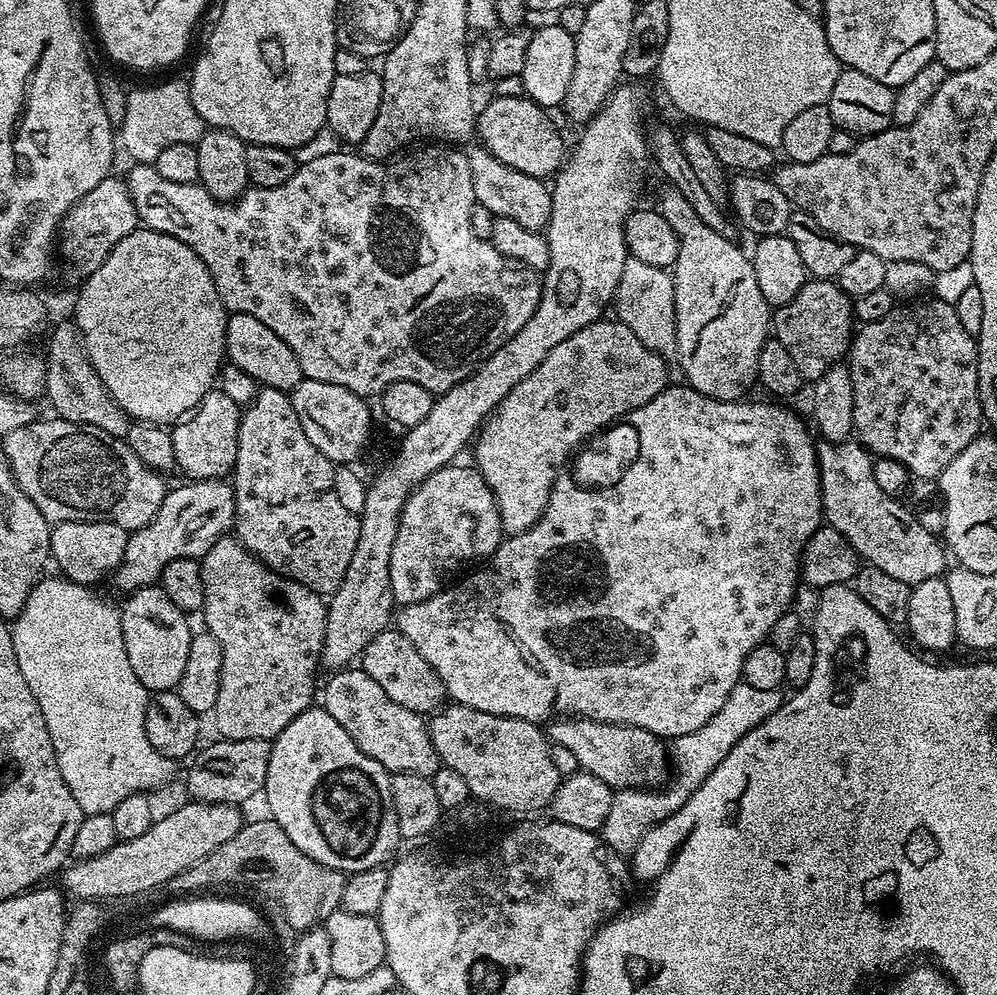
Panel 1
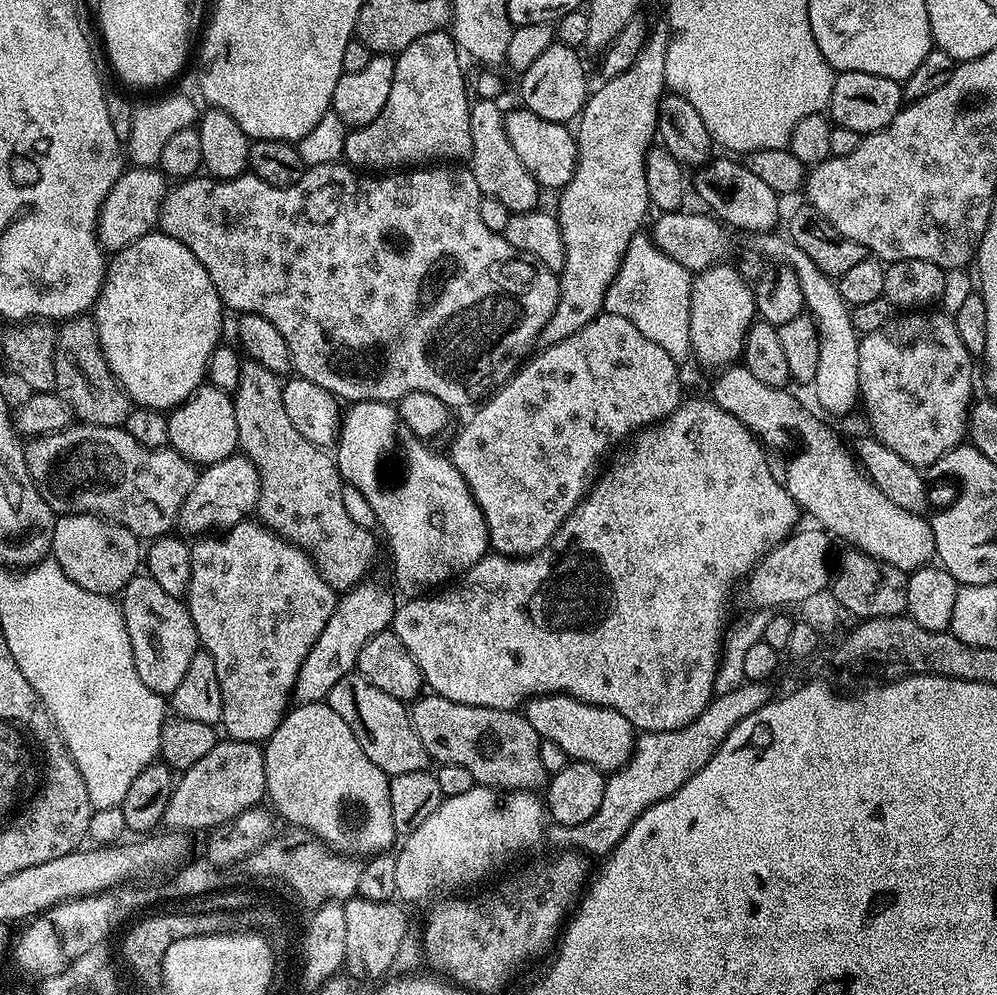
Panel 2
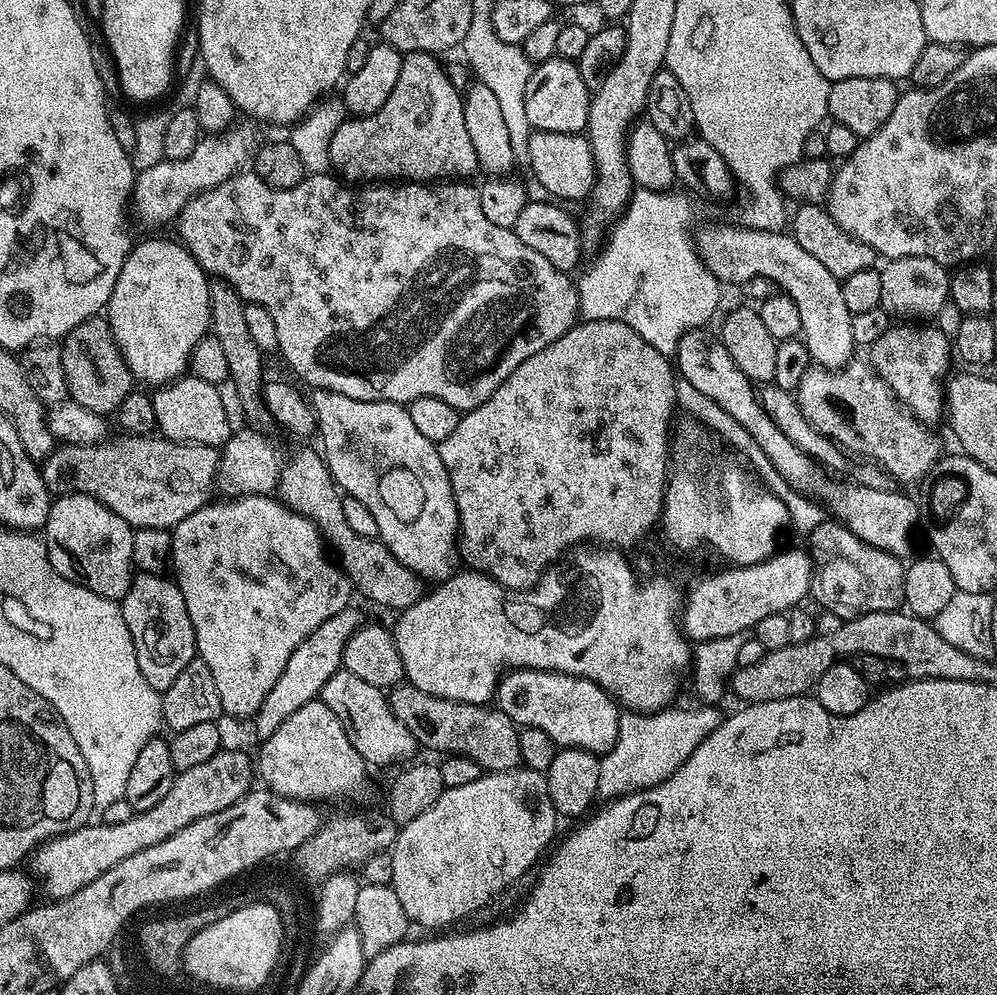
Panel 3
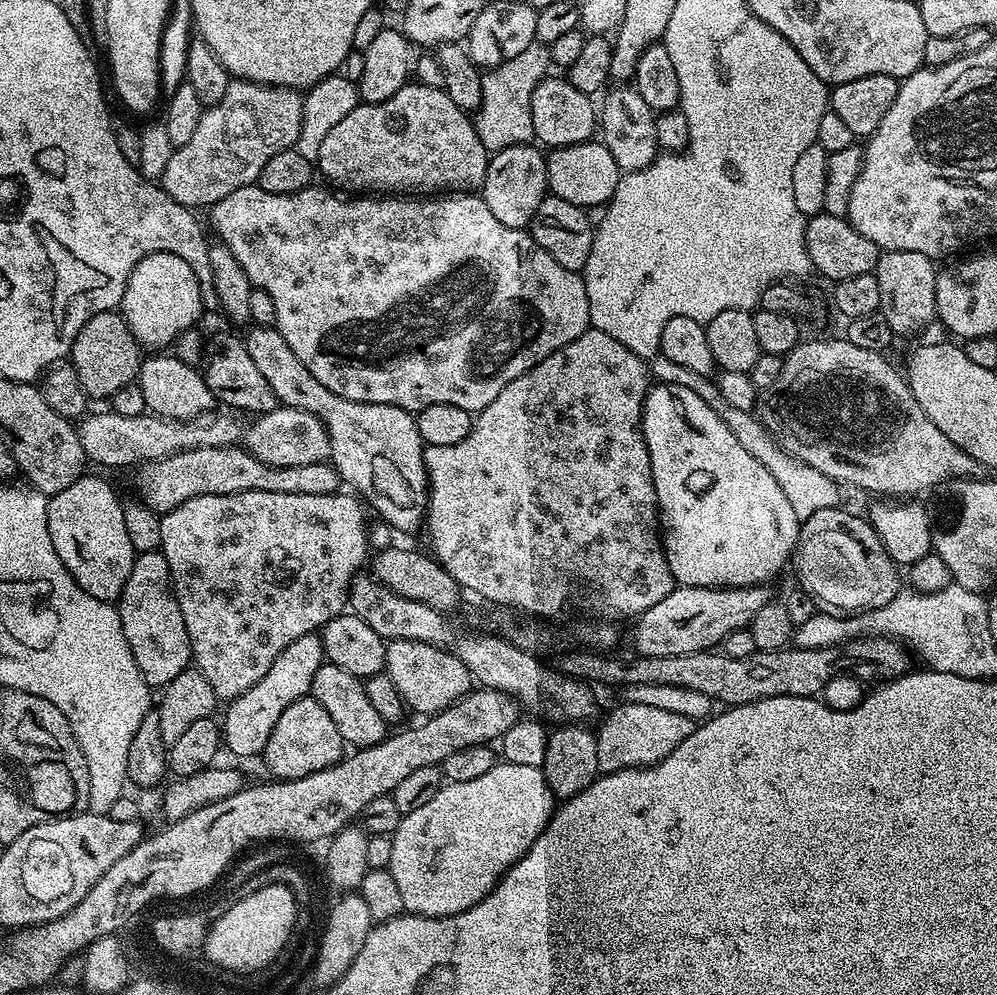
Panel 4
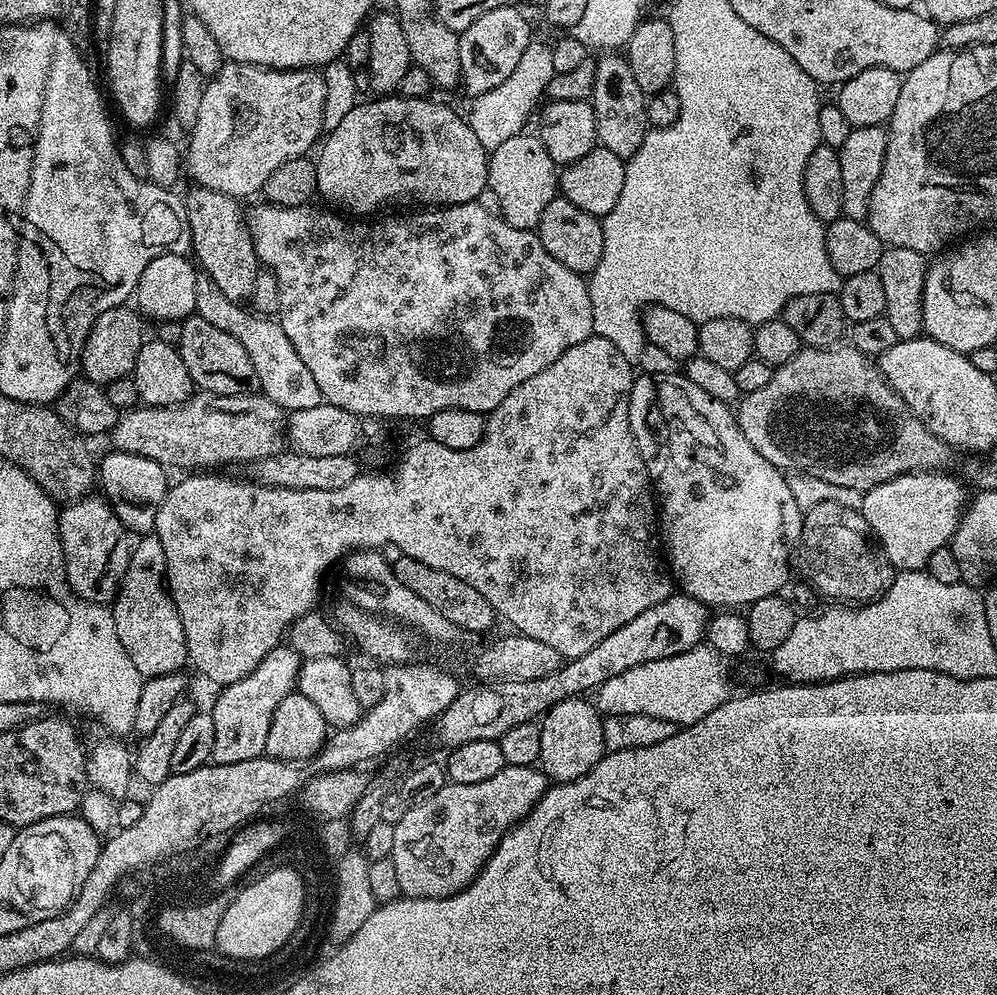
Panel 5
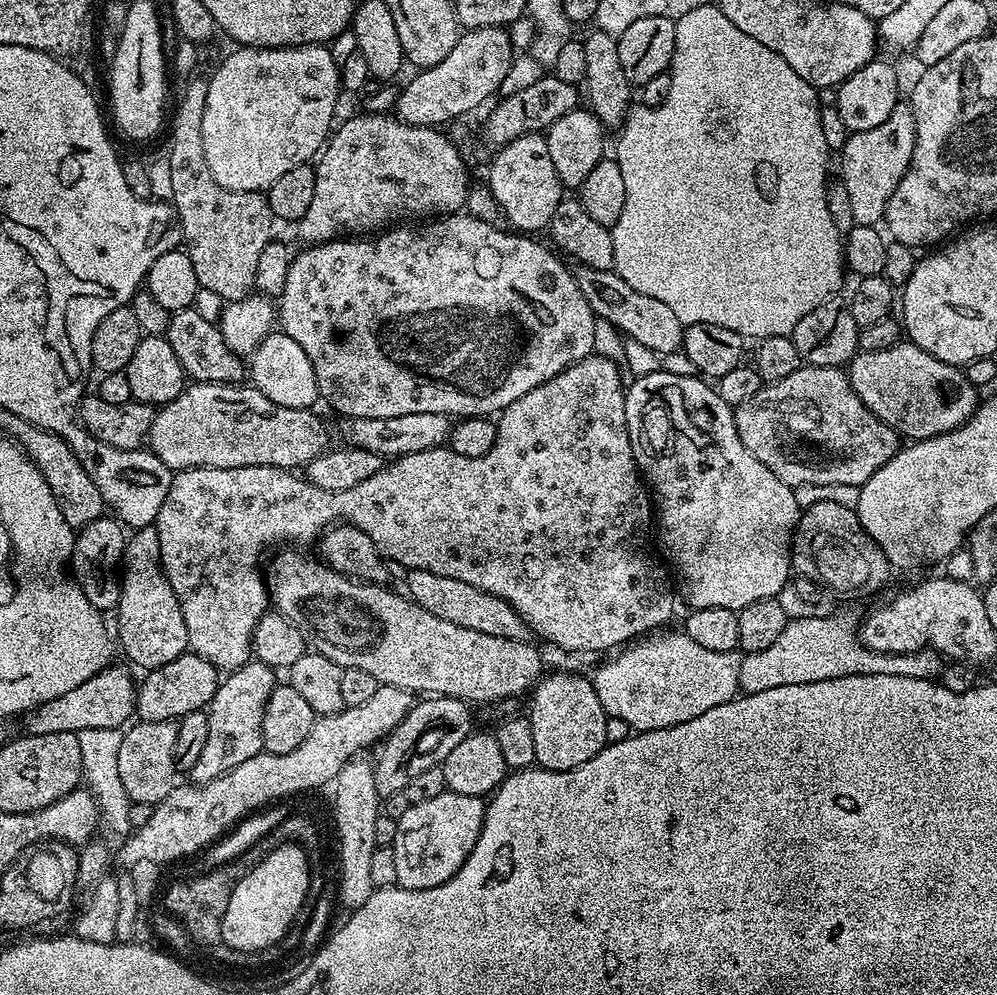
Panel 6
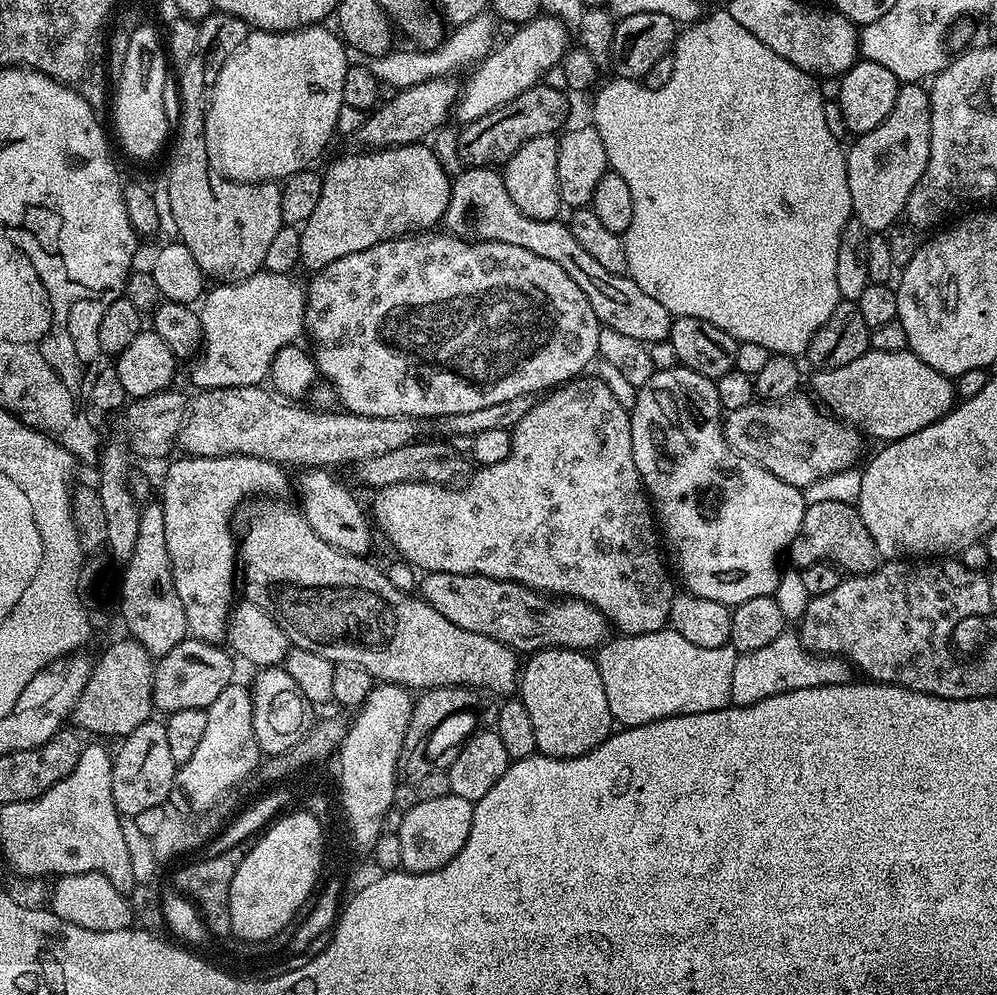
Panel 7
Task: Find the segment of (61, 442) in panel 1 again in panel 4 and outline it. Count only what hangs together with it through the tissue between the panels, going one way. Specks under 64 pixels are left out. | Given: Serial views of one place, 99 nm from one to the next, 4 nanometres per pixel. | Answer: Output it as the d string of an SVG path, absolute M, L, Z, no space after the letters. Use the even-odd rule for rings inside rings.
M202 446L194 450L179 452L161 460L151 460L148 464L139 465L136 476L136 488L140 491L139 503L152 512L163 514L182 506L182 502L190 502L195 496L206 494L242 494L243 492L269 492L270 494L322 494L331 496L342 488L342 481L336 469L328 462L310 462L310 466L270 466L258 458L254 458L243 446Z

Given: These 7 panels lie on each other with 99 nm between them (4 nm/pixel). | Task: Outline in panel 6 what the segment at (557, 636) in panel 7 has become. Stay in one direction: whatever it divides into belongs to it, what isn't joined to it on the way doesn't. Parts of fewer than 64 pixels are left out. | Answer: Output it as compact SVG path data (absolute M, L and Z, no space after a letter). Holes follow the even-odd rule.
M417 568L407 573L407 584L407 595L414 603L430 610L430 614L438 614L438 618L446 618L446 622L454 622L454 626L466 626L466 630L494 634L494 638L529 639L528 623L514 610L514 606L494 594L478 590L478 586L470 586L467 582L458 582L458 578L446 578L442 574L430 574L430 570Z

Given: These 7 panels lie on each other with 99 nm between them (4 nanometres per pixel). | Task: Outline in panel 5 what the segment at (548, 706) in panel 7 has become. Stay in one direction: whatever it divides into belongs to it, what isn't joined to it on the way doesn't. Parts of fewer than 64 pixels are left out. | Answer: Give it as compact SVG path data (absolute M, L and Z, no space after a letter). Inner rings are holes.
M573 698L558 702L544 713L539 721L542 730L542 750L538 767L549 781L569 784L586 773L606 754L601 713L596 711L595 703L584 698Z

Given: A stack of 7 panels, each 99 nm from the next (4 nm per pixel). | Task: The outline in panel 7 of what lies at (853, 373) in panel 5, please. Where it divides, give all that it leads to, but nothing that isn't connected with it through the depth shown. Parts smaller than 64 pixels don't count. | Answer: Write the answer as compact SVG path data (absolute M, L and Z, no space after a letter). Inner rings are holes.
M793 394L784 400L754 402L750 406L742 406L742 410L727 413L723 421L724 437L735 455L753 460L758 466L770 470L770 474L782 478L782 482L803 490L828 475L851 469L860 456L862 436L851 424L843 423L825 411L815 399L800 395Z

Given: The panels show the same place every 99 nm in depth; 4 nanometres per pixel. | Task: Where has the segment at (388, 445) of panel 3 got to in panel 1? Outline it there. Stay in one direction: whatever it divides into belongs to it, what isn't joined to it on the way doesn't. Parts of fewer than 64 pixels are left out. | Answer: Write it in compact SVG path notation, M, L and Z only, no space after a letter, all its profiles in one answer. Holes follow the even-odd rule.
M449 466L427 476L408 495L400 511L398 534L390 554L390 586L397 605L430 598L440 591L451 572L471 560L492 557L501 542L504 527L490 486L486 486L475 467L456 467Z

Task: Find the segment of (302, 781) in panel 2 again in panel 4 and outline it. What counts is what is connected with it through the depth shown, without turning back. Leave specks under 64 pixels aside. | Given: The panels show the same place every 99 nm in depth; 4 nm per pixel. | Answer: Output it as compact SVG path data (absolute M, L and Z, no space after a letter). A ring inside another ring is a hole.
M309 694L298 702L290 702L290 706L282 710L282 718L278 718L278 722L274 722L274 730L270 730L262 761L275 779L297 780L334 766L345 755L346 745L342 734L338 734L338 726L334 726L330 714L326 714L325 708Z

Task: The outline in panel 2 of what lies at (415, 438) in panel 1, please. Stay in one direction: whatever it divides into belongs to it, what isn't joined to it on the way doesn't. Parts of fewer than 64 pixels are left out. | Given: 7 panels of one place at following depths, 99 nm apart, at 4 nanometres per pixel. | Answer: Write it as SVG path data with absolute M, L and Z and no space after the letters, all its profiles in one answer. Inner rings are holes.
M653 27L630 70L607 77L604 85L589 95L578 117L574 128L576 169L565 188L559 189L560 201L554 207L564 247L558 306L540 331L541 345L570 338L600 315L606 290L618 274L633 236L641 231L644 215L650 212L644 159L654 144L658 106L666 92L667 49L667 27ZM372 578L365 579L343 593L336 601L334 614L330 614L330 622L326 622L322 634L318 634L314 646L310 646L310 652L298 670L296 685L292 688L295 703L319 704L327 701L334 682L355 669L358 654L362 654L362 646L366 646L374 634L389 631L397 607L398 600L382 585L375 584Z

